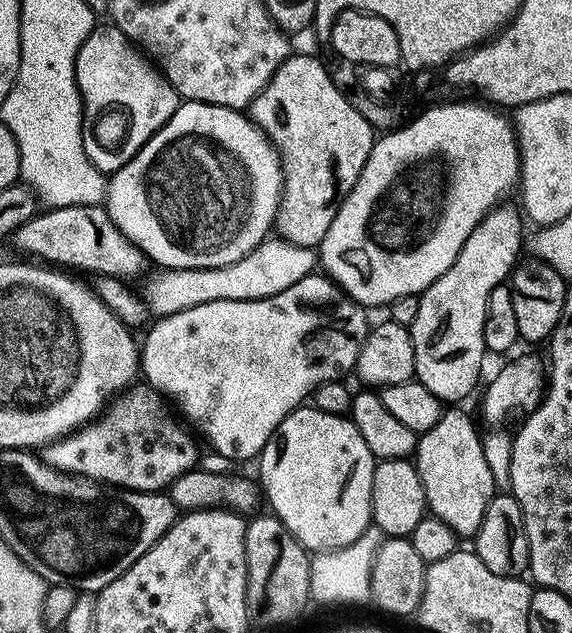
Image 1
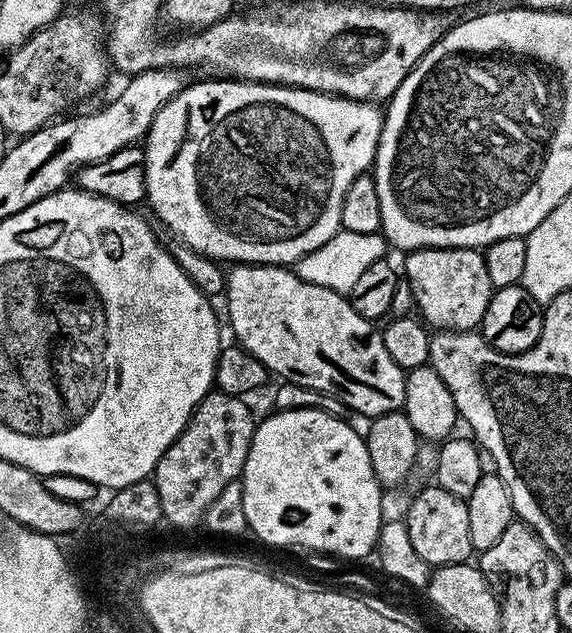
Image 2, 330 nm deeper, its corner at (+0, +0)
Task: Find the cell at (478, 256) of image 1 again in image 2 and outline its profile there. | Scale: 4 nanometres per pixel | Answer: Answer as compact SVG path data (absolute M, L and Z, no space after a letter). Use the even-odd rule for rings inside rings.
M419 248L417 252L407 253L403 259L402 276L406 288L408 284L420 307L419 315L433 329L470 332L483 325L486 306L490 306L494 289L490 274L486 274L486 262L481 249Z

